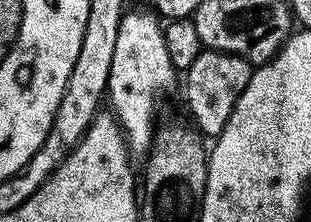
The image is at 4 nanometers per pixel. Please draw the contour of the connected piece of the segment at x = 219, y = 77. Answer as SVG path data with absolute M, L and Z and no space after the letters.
M203 49L195 62L183 73L183 91L189 102L189 111L193 114L192 122L205 137L216 137L223 133L243 89L251 81L255 67L243 57L232 55L226 51Z

